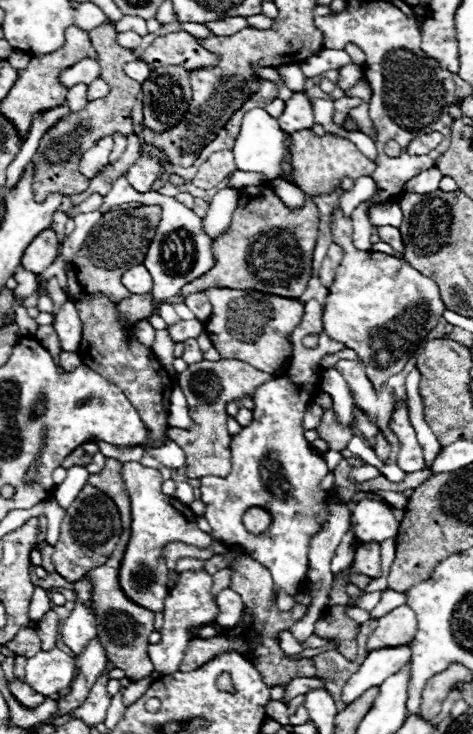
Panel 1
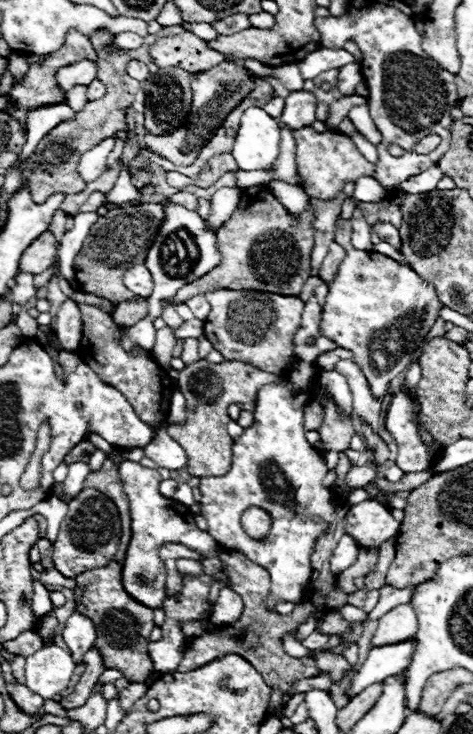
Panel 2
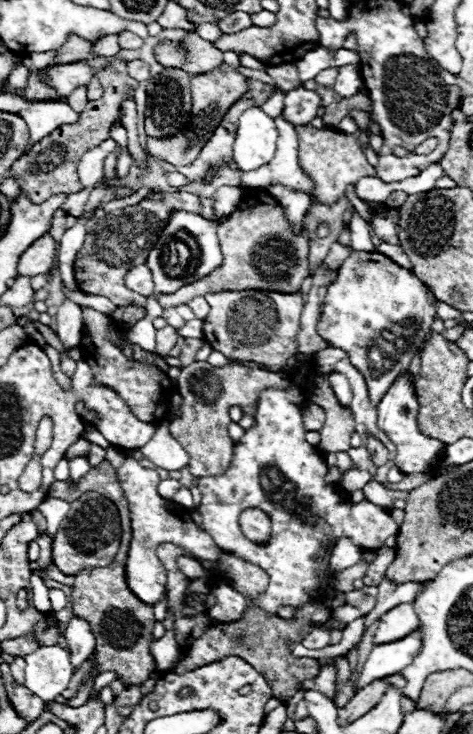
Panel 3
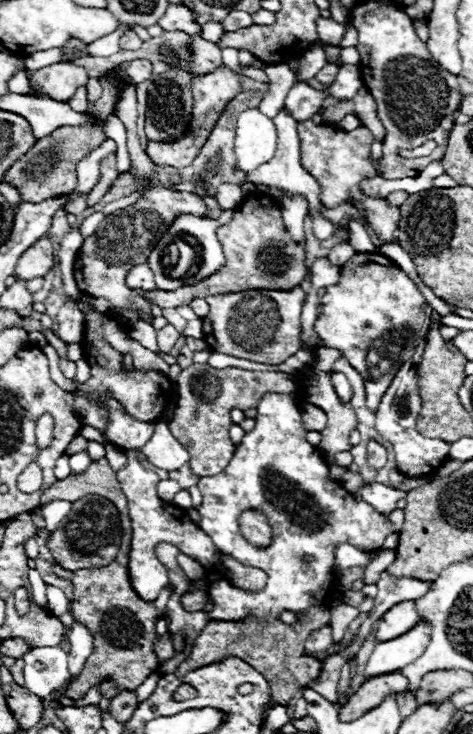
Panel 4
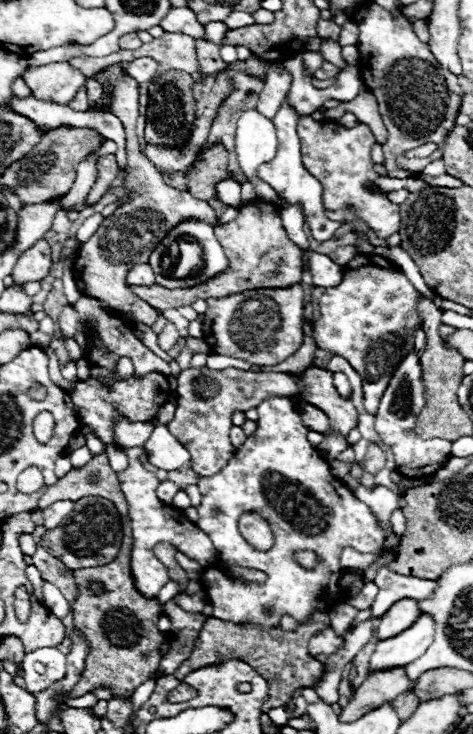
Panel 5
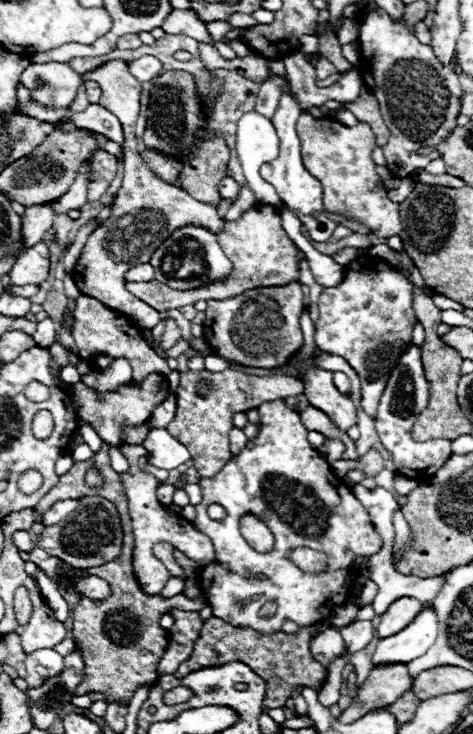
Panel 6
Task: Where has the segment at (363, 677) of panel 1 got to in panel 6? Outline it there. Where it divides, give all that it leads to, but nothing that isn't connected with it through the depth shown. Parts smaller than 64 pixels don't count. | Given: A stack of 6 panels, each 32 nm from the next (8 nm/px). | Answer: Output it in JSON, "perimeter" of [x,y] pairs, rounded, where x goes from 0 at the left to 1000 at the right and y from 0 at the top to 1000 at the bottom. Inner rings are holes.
{"perimeter":[[[892,831],[879,845],[825,869],[808,869],[791,888],[791,907],[863,905],[892,894],[922,872],[926,845],[913,831]]]}

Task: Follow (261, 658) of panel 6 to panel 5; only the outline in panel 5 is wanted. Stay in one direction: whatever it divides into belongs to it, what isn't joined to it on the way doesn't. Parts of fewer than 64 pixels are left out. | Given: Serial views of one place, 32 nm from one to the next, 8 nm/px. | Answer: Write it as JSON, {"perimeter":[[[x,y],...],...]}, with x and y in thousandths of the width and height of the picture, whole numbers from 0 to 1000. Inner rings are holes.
{"perimeter":[[[664,834],[664,839],[655,842],[655,850],[630,850],[622,861],[596,858],[592,853],[584,856],[567,856],[567,858],[550,858],[537,850],[495,850],[459,842],[442,841],[419,866],[419,872],[410,875],[410,886],[402,891],[397,899],[389,899],[376,910],[376,916],[368,921],[385,924],[406,913],[419,913],[427,907],[444,907],[444,905],[469,905],[474,899],[516,899],[520,905],[529,905],[554,924],[567,926],[571,937],[567,937],[567,954],[558,956],[558,970],[567,965],[584,965],[584,962],[605,962],[617,951],[617,946],[630,937],[647,937],[647,935],[664,935],[672,929],[672,924],[685,916],[685,907],[672,905],[672,899],[664,899],[651,891],[651,872],[655,866],[664,866],[672,858],[698,853],[698,839],[693,834]]]}

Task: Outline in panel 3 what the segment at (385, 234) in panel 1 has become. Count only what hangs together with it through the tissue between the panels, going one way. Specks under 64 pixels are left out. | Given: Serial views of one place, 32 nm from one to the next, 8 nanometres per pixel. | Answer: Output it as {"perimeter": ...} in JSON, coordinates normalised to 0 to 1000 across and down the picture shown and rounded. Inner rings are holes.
{"perimeter":[[[795,294],[786,300],[786,313],[795,316],[795,322],[820,332],[846,332],[841,327],[841,319],[837,319],[837,305],[829,302],[829,297],[808,297],[808,294]]]}

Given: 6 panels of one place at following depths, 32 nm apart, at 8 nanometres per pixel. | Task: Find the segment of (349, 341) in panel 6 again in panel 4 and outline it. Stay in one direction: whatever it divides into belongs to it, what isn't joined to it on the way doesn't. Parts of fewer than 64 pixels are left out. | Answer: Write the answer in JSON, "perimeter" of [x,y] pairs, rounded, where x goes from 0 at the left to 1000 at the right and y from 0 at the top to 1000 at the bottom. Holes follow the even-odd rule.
{"perimeter":[[[753,343],[719,362],[715,387],[689,392],[664,450],[689,474],[719,477],[765,510],[782,559],[799,556],[841,501],[875,485],[884,460],[905,455],[909,433],[892,420],[901,411],[879,384],[850,365],[795,343]]]}

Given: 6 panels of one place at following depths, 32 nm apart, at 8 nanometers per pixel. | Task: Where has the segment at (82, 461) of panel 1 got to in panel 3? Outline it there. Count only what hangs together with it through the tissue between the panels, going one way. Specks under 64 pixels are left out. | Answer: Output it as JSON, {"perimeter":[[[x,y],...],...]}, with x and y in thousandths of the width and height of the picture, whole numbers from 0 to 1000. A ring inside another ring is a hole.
{"perimeter":[[[169,597],[161,605],[152,605],[152,608],[144,610],[140,627],[152,627],[152,624],[161,624],[161,621],[186,621],[186,616],[190,616],[190,602],[178,599],[178,597]]]}

